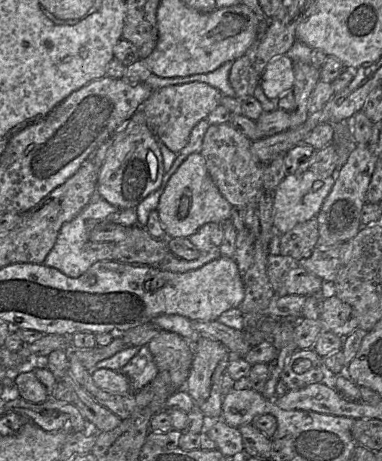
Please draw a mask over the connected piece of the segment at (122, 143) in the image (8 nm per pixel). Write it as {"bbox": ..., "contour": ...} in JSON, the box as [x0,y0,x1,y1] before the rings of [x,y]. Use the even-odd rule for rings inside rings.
{"bbox":[96,124,165,208],"contour":[[[146,124],[141,125],[135,127],[126,137],[111,143],[98,173],[96,191],[108,203],[118,208],[136,208],[159,188],[165,173],[157,138]]]}

